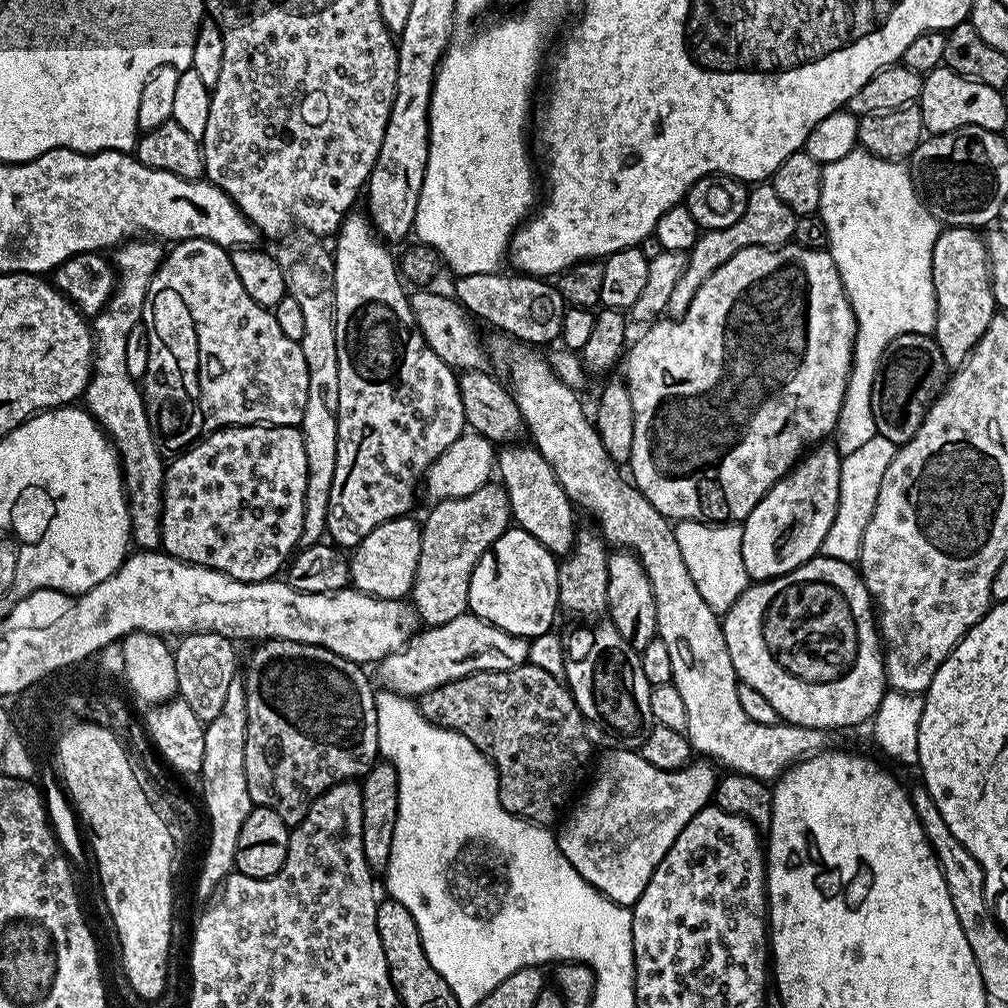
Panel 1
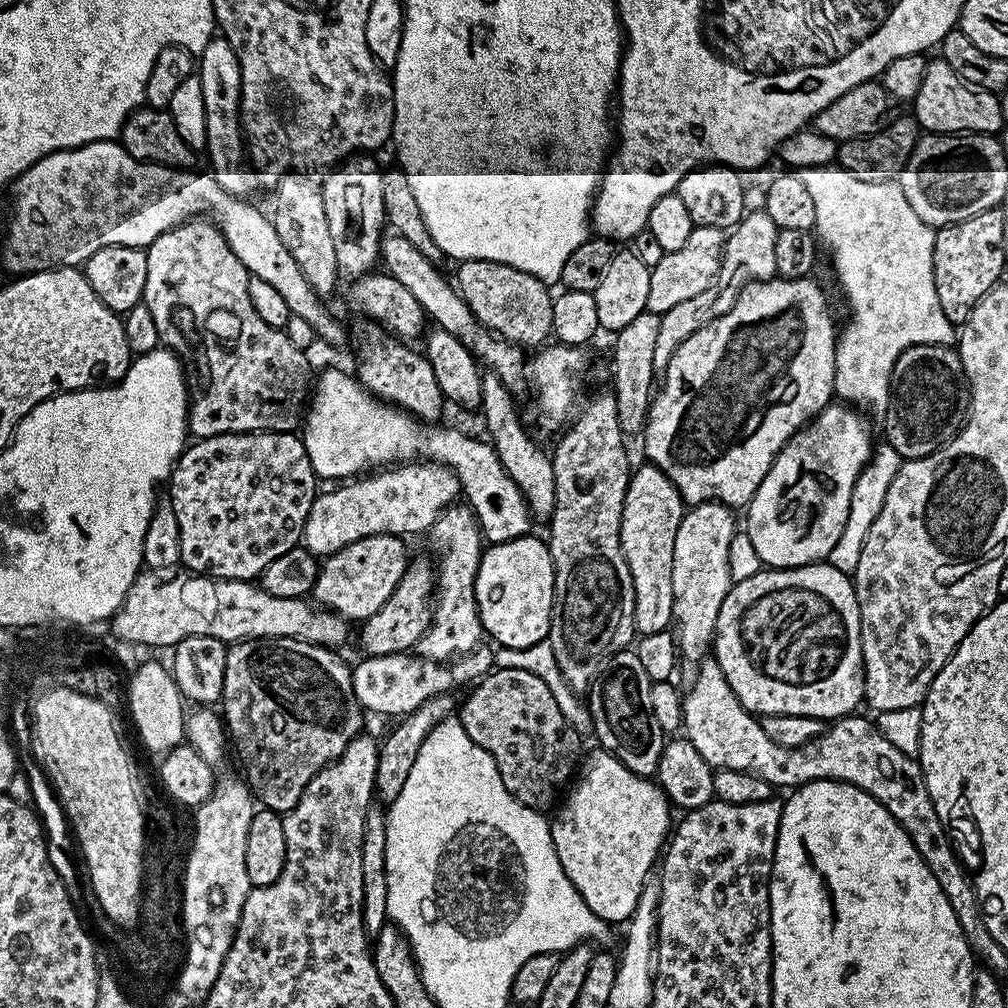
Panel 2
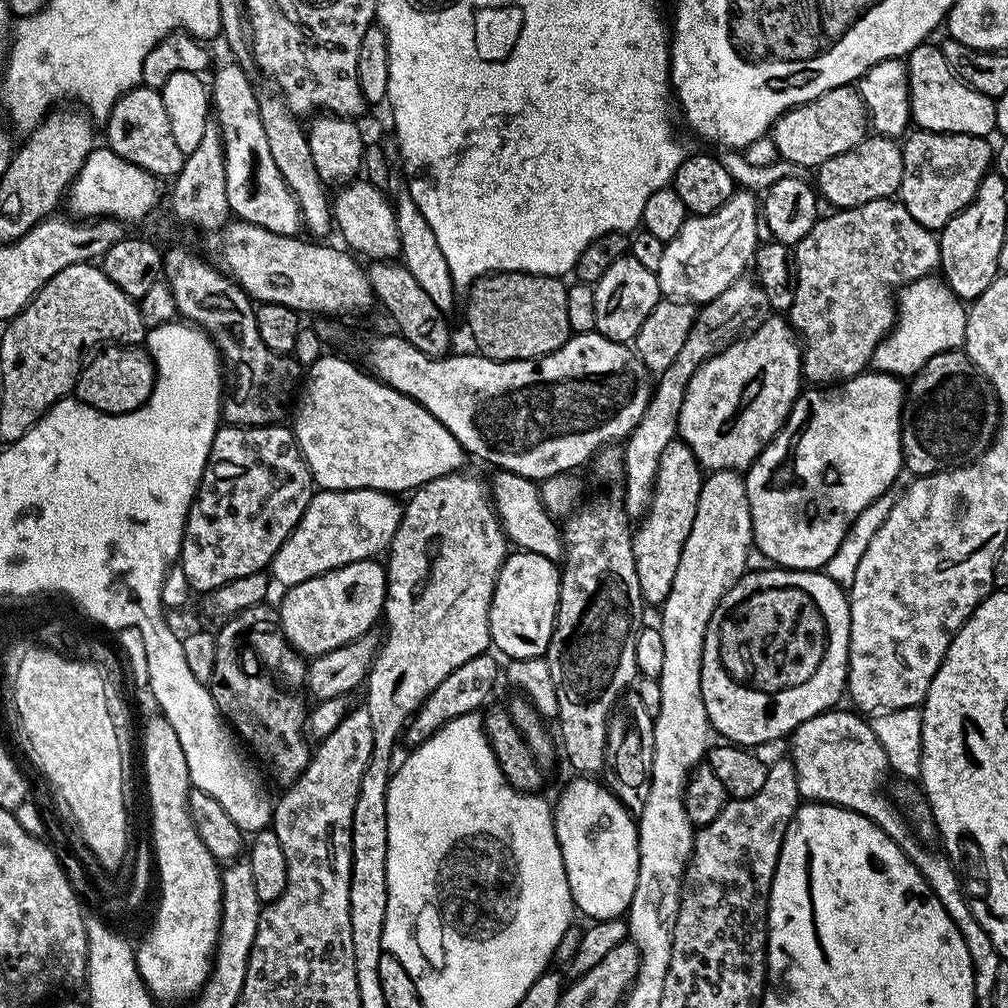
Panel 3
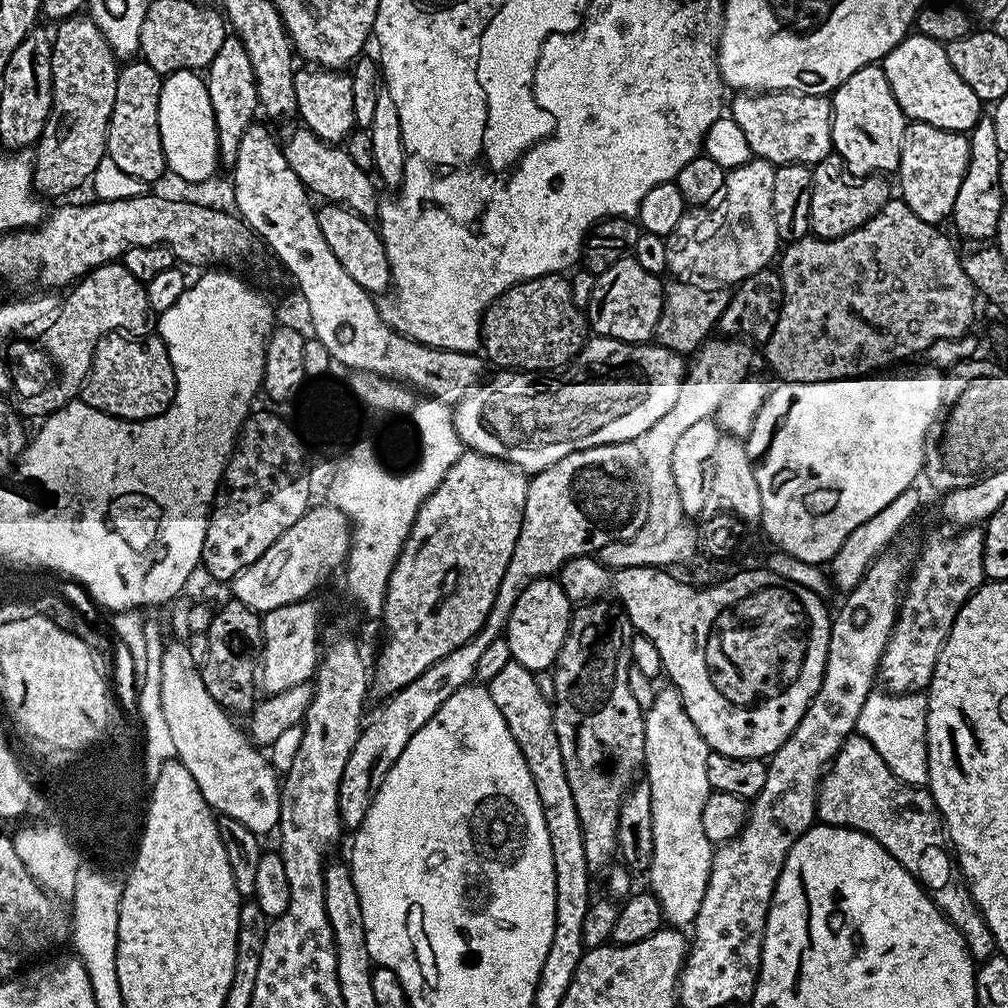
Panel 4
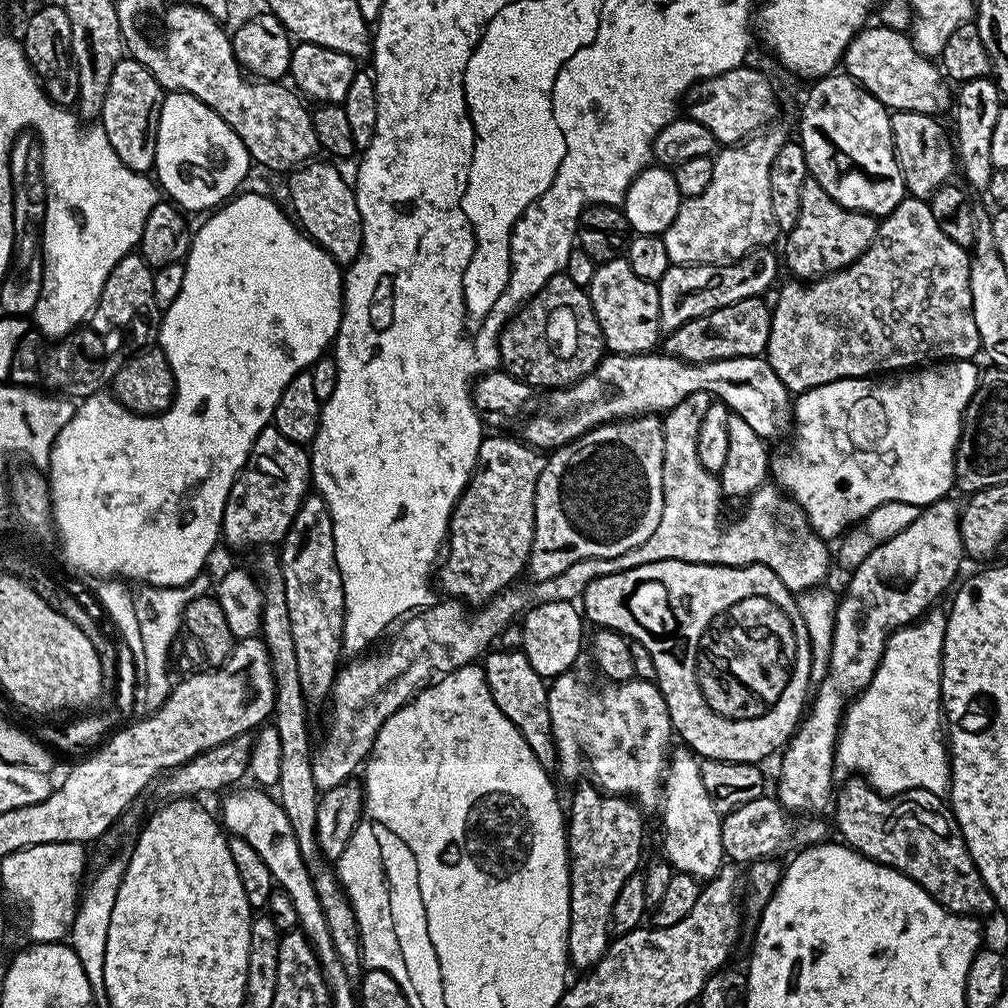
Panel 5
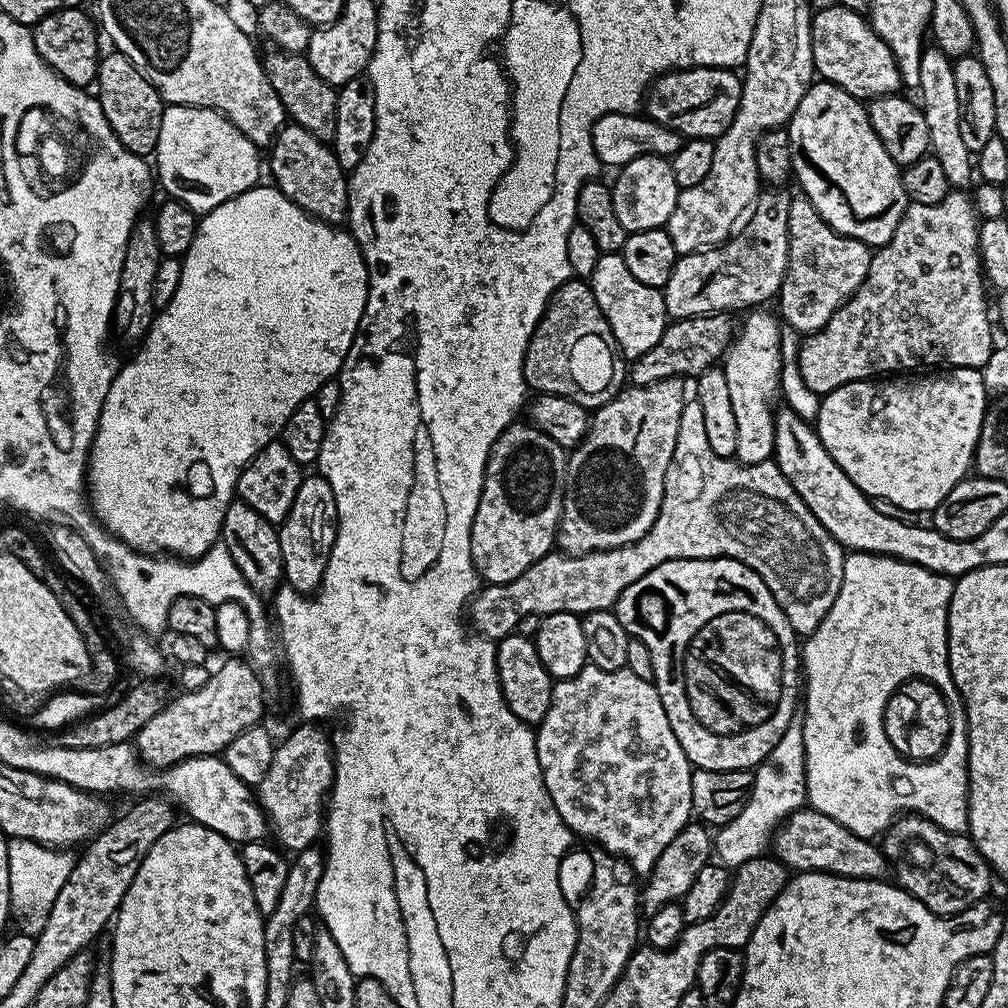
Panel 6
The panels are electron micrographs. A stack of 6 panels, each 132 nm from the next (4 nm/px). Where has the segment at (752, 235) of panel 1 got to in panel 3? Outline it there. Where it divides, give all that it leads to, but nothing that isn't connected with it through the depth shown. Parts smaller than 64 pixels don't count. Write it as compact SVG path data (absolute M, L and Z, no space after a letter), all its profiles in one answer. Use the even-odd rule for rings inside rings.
M752 278L735 280L718 298L703 305L697 311L696 320L686 334L686 342L682 342L682 350L666 366L666 370L655 381L652 396L648 399L646 410L634 426L634 430L623 441L624 449L624 511L629 517L639 518L644 515L648 501L652 498L652 487L658 474L658 458L662 458L662 450L677 439L680 411L686 394L686 386L690 378L698 370L700 364L706 363L714 354L718 354L726 346L730 346L741 336L752 331L756 312L768 308L766 294Z

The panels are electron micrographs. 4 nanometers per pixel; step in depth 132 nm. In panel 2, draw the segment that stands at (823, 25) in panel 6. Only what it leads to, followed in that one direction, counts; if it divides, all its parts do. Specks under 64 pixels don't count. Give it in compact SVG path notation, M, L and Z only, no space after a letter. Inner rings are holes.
M942 58L929 63L926 78L914 101L916 113L914 119L921 129L928 134L996 134L1005 127L1002 118L1000 97L995 92L987 92L967 84Z

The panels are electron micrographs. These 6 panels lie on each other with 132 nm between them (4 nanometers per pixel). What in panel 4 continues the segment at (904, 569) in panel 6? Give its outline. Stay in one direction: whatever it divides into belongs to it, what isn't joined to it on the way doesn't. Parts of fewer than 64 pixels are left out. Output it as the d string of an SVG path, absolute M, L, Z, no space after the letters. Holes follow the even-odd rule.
M873 691L862 706L856 732L865 736L882 756L897 780L913 786L928 782L928 698L924 694L889 694Z

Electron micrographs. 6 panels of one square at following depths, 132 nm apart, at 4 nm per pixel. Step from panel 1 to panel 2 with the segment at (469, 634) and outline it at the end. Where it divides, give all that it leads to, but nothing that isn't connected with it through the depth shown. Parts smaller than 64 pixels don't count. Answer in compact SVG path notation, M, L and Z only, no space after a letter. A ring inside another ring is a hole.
M477 646L465 656L457 656L451 661L450 667L444 662L426 660L419 654L390 654L389 656L367 656L361 659L360 665L352 668L354 694L365 713L377 712L380 716L396 716L403 718L422 702L435 696L451 693L452 683L468 684L479 681L494 668L493 649Z

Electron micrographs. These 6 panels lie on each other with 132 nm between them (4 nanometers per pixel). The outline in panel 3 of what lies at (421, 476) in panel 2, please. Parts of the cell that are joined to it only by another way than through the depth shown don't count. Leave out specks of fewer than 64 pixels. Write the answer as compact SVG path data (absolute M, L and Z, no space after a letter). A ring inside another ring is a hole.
M369 488L345 492L317 491L290 538L286 538L286 542L282 542L274 554L270 565L271 579L289 589L338 566L370 560L387 553L402 515L401 501L396 500L399 499L393 493Z

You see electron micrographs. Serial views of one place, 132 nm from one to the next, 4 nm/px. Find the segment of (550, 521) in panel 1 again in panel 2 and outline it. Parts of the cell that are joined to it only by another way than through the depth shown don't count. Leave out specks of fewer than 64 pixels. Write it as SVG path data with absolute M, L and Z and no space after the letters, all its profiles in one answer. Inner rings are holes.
M488 370L481 375L482 413L484 412L484 420L488 423L488 432L492 435L490 443L496 449L506 474L510 474L510 478L514 478L518 490L522 490L524 500L528 503L529 513L537 521L547 521L552 515L556 501L552 457L547 451L544 453L532 441L531 434L524 429L523 422L516 414L516 404L508 392L511 392L509 385L505 384L495 372Z

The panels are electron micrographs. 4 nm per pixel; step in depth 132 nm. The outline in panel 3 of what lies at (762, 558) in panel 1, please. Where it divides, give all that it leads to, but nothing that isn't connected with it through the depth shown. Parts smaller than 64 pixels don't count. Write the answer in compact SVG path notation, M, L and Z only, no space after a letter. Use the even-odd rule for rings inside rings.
M865 370L860 375L837 383L835 386L812 386L809 389L809 392L808 389L801 391L776 437L760 451L760 456L746 469L744 476L744 489L748 495L748 505L752 515L752 539L755 547L760 548L762 554L766 554L766 558L773 565L802 572L820 570L827 566L830 558L834 558L834 550L838 550L838 546L842 546L842 538L846 538L854 518L858 518L858 514L862 514L862 510L866 510L866 506L870 506L870 502L874 502L881 494L889 491L893 487L892 483L895 482L896 475L902 472L900 413L904 411L906 395L905 385L897 377L888 376L884 372L875 370Z

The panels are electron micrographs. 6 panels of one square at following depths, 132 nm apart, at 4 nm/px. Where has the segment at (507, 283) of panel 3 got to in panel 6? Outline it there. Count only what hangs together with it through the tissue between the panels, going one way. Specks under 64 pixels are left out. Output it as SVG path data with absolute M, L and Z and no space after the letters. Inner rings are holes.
M570 278L554 292L548 301L547 310L535 328L527 344L523 358L523 378L525 385L537 395L569 397L584 408L595 410L610 401L623 387L626 380L626 364L616 347L616 340L598 306L591 285L580 278Z

